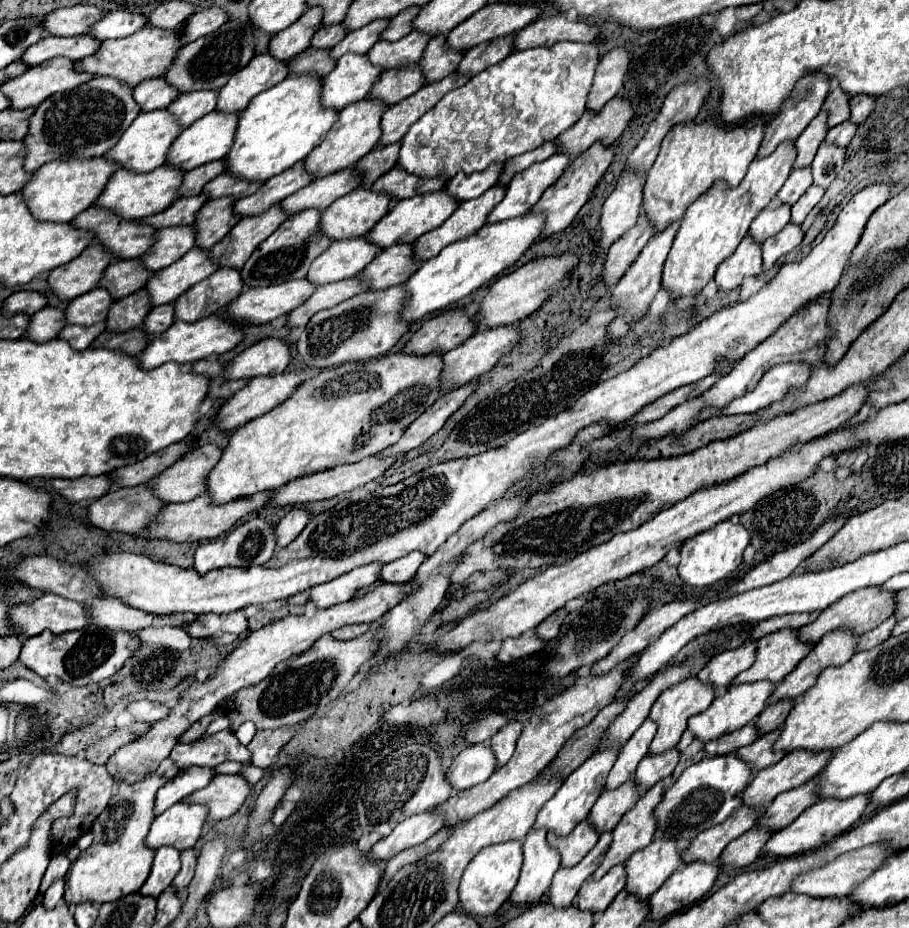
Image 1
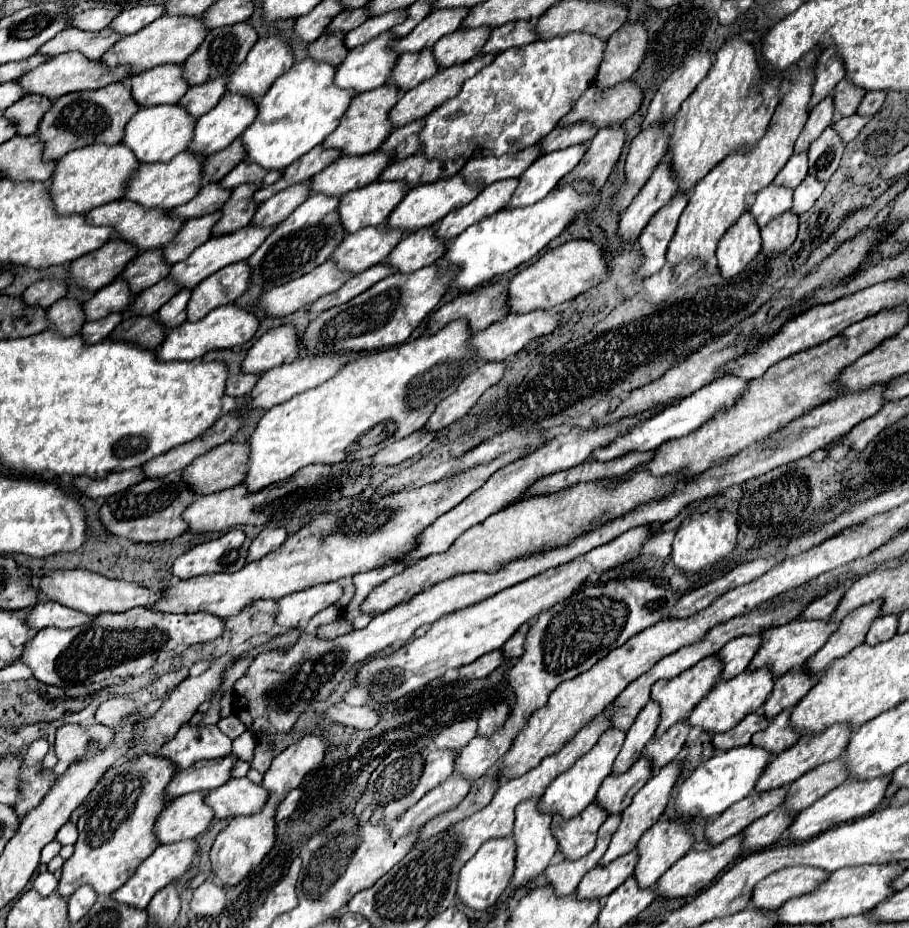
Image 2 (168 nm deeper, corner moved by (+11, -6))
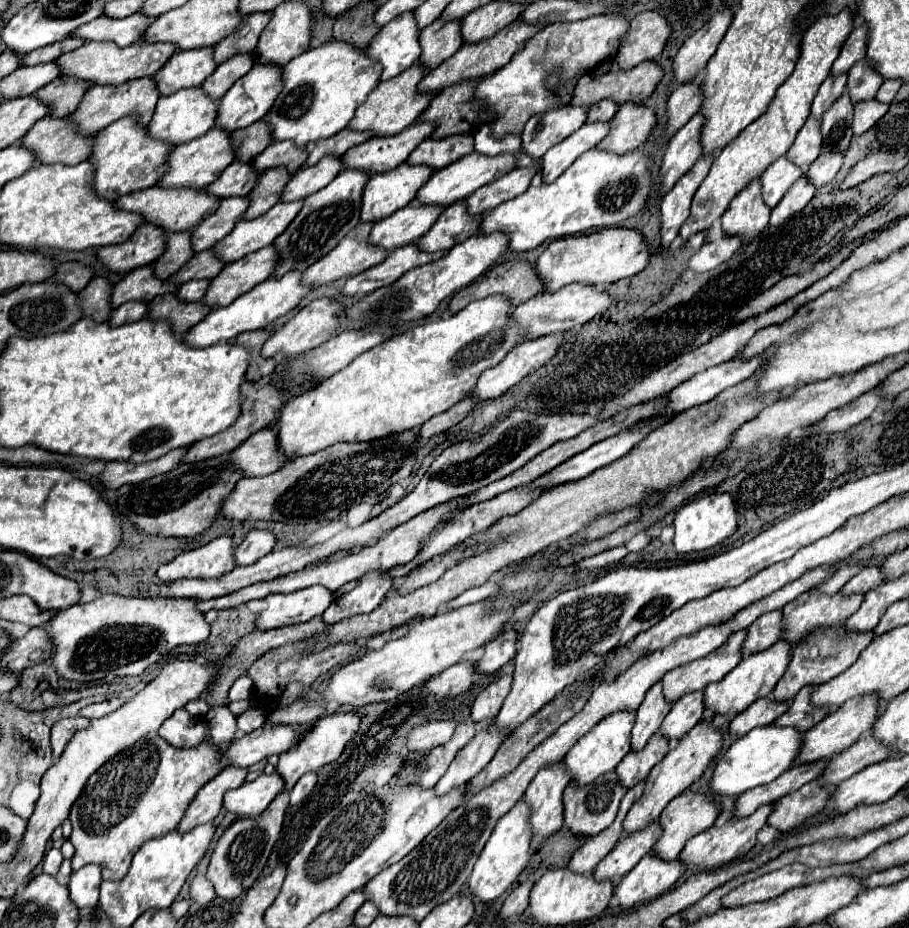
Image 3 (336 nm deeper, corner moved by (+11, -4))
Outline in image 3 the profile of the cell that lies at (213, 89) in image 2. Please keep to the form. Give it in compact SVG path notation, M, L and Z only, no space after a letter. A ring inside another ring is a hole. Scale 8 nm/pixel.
M252 54L232 56L232 60L226 60L226 64L220 64L212 72L212 76L204 80L202 88L214 98L222 98L238 78L250 72L250 68L254 66L254 60L250 60L250 56Z

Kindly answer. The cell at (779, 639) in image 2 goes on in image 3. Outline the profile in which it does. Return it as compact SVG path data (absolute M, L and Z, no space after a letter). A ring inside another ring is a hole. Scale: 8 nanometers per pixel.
M804 592L796 600L784 606L784 626L786 632L782 640L798 644L818 626L834 626L850 618L862 604L864 594L844 596L836 592L834 596L822 596L822 592Z

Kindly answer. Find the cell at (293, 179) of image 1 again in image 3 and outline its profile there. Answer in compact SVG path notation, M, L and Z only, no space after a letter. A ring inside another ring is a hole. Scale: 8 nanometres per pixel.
M344 128L342 132L338 132L338 136L330 136L330 140L318 140L318 144L312 144L310 156L304 166L314 166L326 154L344 154L346 150L366 142L368 138L372 138L372 132L358 132Z

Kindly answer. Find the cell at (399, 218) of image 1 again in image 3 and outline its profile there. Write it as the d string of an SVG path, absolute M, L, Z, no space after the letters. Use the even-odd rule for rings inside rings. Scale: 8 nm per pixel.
M470 152L470 156L464 156L460 160L456 160L454 164L438 170L432 174L432 178L418 190L418 196L416 200L420 204L440 204L440 206L450 206L458 200L464 200L468 198L470 194L474 194L480 186L496 180L498 176L506 174L508 170L516 168L518 166L518 158L516 154L496 154L496 156L486 156L486 154L480 154L480 152Z

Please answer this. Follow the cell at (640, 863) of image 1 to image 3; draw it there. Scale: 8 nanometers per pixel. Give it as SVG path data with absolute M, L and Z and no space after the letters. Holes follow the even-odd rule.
M692 790L682 792L682 794L676 796L676 798L664 808L664 812L660 814L660 820L658 820L658 822L660 822L662 830L664 830L664 834L662 834L662 838L656 842L656 846L654 846L652 852L656 852L656 856L662 858L662 860L676 860L676 858L680 856L684 844L686 844L692 836L696 836L698 832L710 828L710 826L714 824L714 820L718 818L718 814L720 814L720 804L718 804L718 800L716 800L714 796L704 794L704 792L692 792Z

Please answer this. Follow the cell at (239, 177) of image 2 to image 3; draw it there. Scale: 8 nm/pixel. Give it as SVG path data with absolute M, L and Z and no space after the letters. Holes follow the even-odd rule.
M282 140L282 144L272 142L262 154L258 154L254 158L254 166L260 172L276 166L286 166L288 172L294 174L306 162L306 156L308 156L306 148L294 148L290 140Z

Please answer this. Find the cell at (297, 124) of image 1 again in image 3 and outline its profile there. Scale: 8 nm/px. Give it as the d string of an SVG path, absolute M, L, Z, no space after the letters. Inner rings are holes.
M330 40L318 48L310 48L310 50L302 52L300 56L290 60L284 68L286 68L284 70L284 90L278 96L278 100L274 102L276 112L270 110L264 118L272 128L274 140L294 140L298 146L306 146L310 142L330 138L330 136L338 134L340 130L344 130L350 124L350 120L354 118L356 108L360 104L364 104L368 94L378 86L380 74L382 74L382 66L378 62L370 60L370 56L366 56L366 48L358 48L348 42L338 42L338 40Z

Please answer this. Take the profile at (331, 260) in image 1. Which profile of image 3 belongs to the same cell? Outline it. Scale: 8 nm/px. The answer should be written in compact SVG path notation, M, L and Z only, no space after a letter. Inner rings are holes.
M408 204L392 216L380 220L370 232L370 244L378 244L386 250L394 250L418 240L430 230L430 224L442 214L444 206Z

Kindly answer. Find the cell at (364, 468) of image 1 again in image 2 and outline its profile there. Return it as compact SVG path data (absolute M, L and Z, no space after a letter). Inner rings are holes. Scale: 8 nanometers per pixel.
M414 432L394 444L390 444L388 448L380 450L378 454L374 454L370 458L370 468L376 466L394 466L400 464L412 456L416 456L426 444L430 444L430 440L434 438L434 434L426 434L426 432Z

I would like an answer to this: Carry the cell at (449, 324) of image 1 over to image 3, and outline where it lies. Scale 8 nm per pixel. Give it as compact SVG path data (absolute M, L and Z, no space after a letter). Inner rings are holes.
M508 260L492 266L476 282L462 288L450 302L452 312L460 312L472 300L482 300L492 294L506 294L512 306L518 306L542 292L542 280L528 260Z

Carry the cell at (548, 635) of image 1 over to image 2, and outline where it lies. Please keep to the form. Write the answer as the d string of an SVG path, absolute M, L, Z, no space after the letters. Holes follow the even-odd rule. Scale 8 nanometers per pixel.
M526 622L524 626L520 626L518 632L514 634L514 638L510 638L510 640L502 646L502 650L504 650L504 654L506 654L508 658L520 658L520 656L524 654L524 636L528 634L528 630L530 630L530 622Z

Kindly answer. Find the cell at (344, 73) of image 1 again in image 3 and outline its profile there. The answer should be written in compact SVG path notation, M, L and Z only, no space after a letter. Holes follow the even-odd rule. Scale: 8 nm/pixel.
M414 12L400 14L374 36L366 52L384 66L382 80L398 76L418 60L422 54L418 36L420 28L414 20Z

